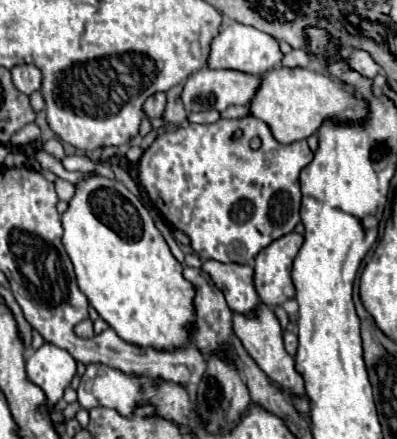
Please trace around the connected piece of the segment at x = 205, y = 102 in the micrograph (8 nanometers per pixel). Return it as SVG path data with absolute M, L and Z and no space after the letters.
M204 67L204 69L196 71L196 75L190 75L184 81L180 99L182 99L184 109L188 113L192 113L192 111L208 111L208 109L224 111L228 105L248 105L252 101L252 95L256 93L258 85L260 85L258 75L248 75L248 73L242 73L242 71L234 71L234 69L210 69L210 67Z

